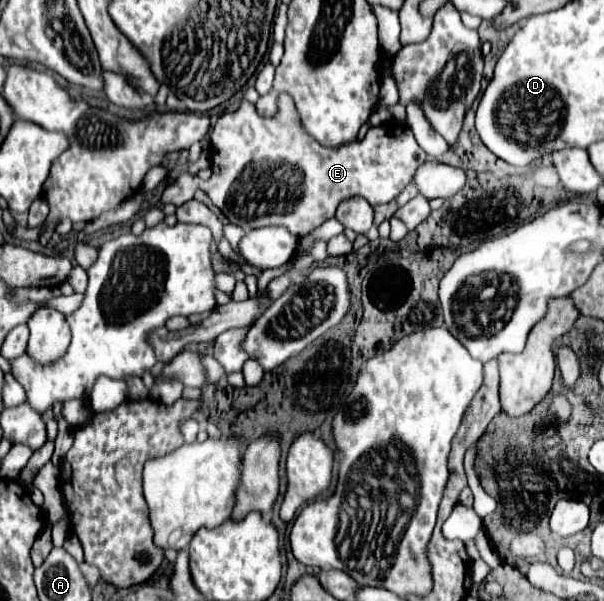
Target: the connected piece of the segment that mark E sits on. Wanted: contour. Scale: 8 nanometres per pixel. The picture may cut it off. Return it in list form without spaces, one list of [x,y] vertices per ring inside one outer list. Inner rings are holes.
[[[282,97],[280,113],[272,119],[258,115],[256,107],[244,99],[236,111],[218,117],[210,131],[210,145],[212,177],[200,181],[198,189],[210,197],[226,219],[246,231],[282,225],[296,237],[304,237],[332,219],[338,205],[348,197],[360,195],[372,207],[392,201],[410,183],[416,167],[426,161],[412,129],[400,123],[388,123],[388,129],[384,125],[372,127],[362,141],[352,141],[340,149],[322,147],[296,125],[290,97]],[[282,165],[294,171],[280,171],[282,175],[276,177],[276,167]],[[296,169],[302,179],[298,201]]]

